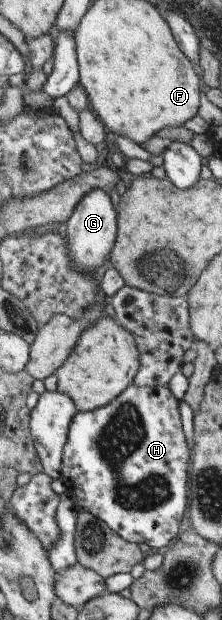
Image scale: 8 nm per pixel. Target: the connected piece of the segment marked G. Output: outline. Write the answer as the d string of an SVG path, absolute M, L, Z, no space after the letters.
M104 188L88 192L76 205L67 223L66 239L71 245L69 256L73 264L81 272L102 272L109 266L109 255L117 243L118 232L119 213L112 197Z

